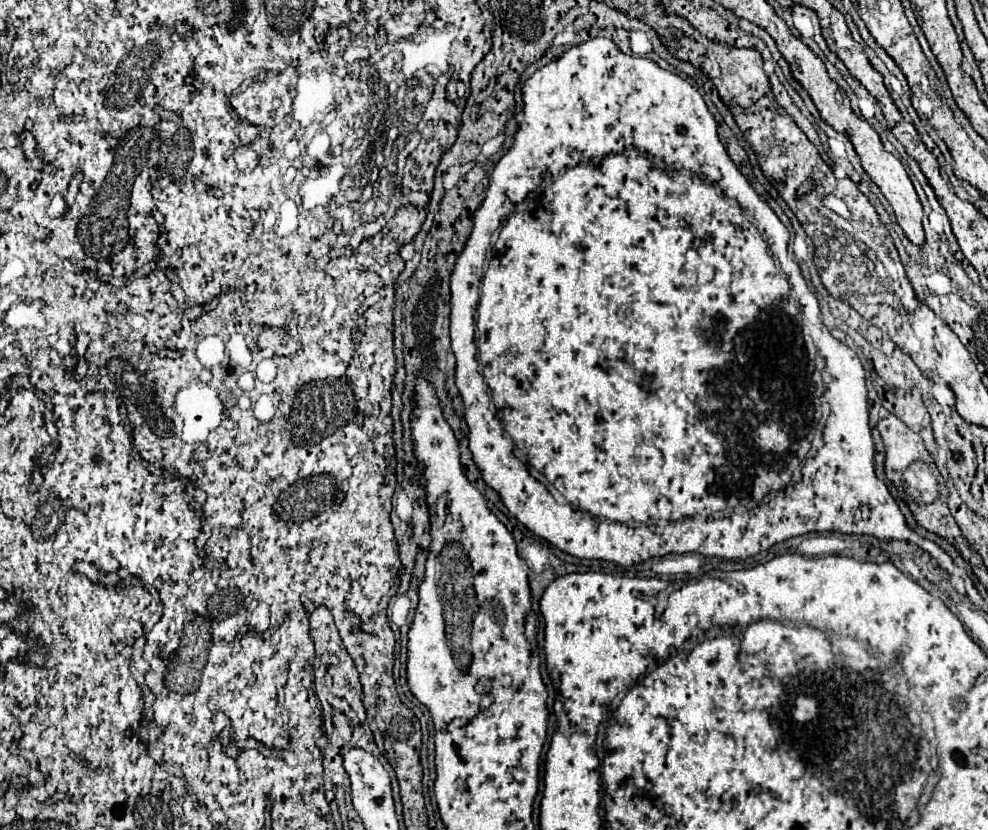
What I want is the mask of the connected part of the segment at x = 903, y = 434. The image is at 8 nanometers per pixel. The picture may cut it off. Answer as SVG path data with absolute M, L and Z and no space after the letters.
M887 415L877 423L877 429L885 443L885 477L893 481L897 489L901 489L901 475L913 461L925 461L933 467L933 459L923 445L923 439L911 431L903 421L895 415Z

